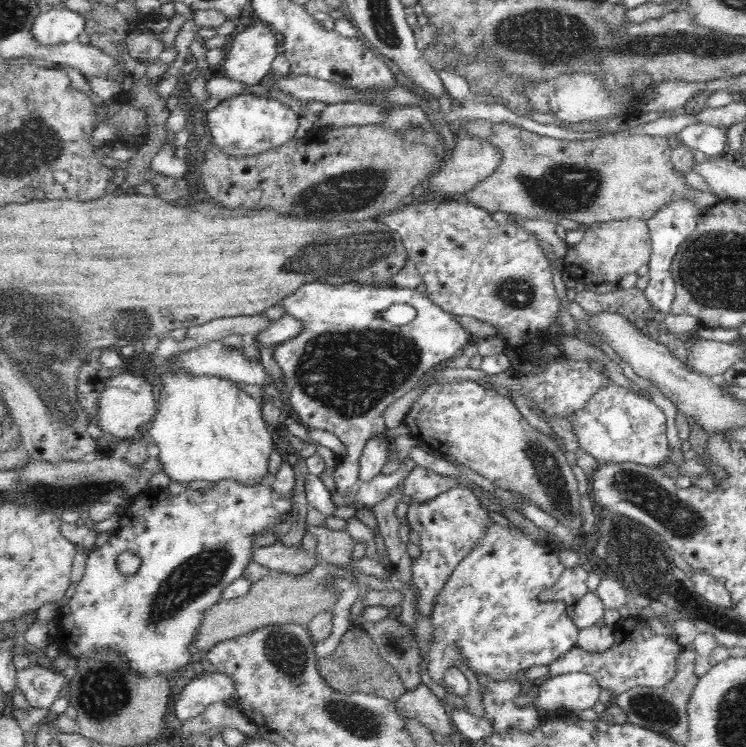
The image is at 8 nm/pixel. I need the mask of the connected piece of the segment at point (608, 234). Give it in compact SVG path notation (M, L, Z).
M635 217L585 226L586 234L581 242L569 246L563 258L566 276L574 281L582 280L600 286L602 283L618 283L628 274L636 274L652 255L651 235L647 221Z

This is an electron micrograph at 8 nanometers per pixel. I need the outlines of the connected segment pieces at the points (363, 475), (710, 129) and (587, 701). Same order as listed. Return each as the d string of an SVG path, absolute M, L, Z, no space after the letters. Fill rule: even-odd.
M388 435L385 438L373 437L365 444L363 454L359 459L358 480L370 482L377 480L382 473L382 468L389 460L388 448L391 439Z
M708 121L694 122L684 127L675 137L682 139L690 148L702 151L709 158L716 158L726 148L728 129Z
M586 672L548 677L539 684L536 708L544 712L574 713L592 709L603 688Z

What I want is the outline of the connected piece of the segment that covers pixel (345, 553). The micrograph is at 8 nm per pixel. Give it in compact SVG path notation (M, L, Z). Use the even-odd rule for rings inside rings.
M305 523L306 533L317 538L316 554L334 566L347 566L357 540L346 530L332 530L328 527Z

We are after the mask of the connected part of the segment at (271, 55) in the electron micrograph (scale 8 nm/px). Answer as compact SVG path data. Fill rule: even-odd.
M256 20L231 38L230 52L222 64L222 75L246 85L260 85L276 57L277 40L270 24Z

